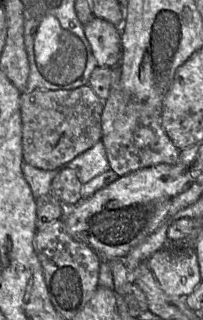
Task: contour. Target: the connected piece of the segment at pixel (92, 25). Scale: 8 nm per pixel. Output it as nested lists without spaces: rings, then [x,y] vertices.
[[[98,17],[84,25],[84,32],[91,45],[98,66],[115,67],[121,61],[121,27]]]

